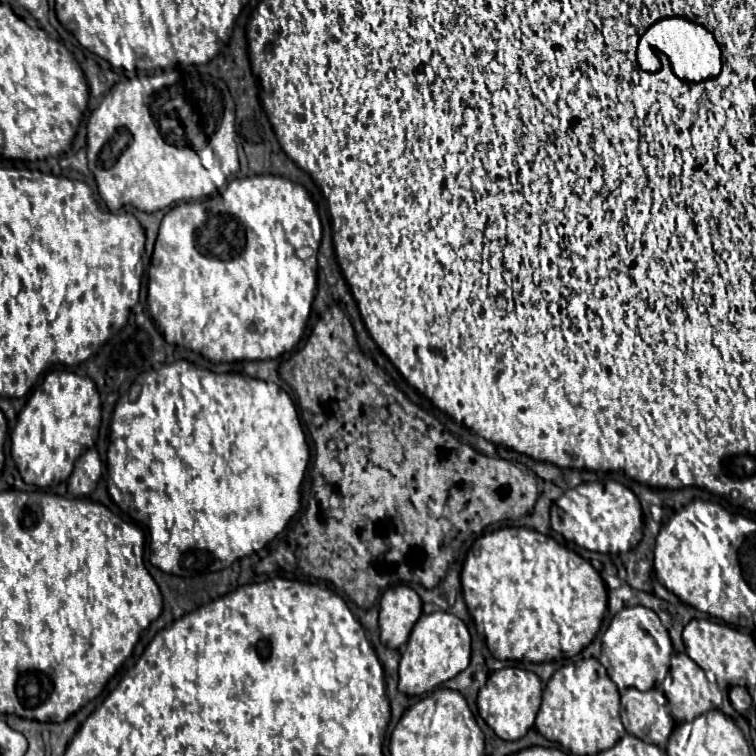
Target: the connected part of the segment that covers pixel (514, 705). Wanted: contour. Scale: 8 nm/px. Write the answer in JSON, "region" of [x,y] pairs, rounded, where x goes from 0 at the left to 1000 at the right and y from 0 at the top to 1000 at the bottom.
{"region":[[[664,884],[648,892],[643,907],[632,915],[632,944],[664,979],[688,979],[704,960],[717,926],[717,902],[701,886]]]}

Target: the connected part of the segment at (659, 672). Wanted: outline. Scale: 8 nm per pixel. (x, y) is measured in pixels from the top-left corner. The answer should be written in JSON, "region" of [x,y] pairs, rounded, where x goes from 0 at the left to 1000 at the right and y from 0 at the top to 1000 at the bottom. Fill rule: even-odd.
{"region":[[[836,802],[820,807],[810,817],[802,839],[796,841],[796,862],[791,873],[820,913],[862,913],[878,899],[886,881],[886,868],[889,849],[884,833],[876,828],[868,810],[852,802]]]}

